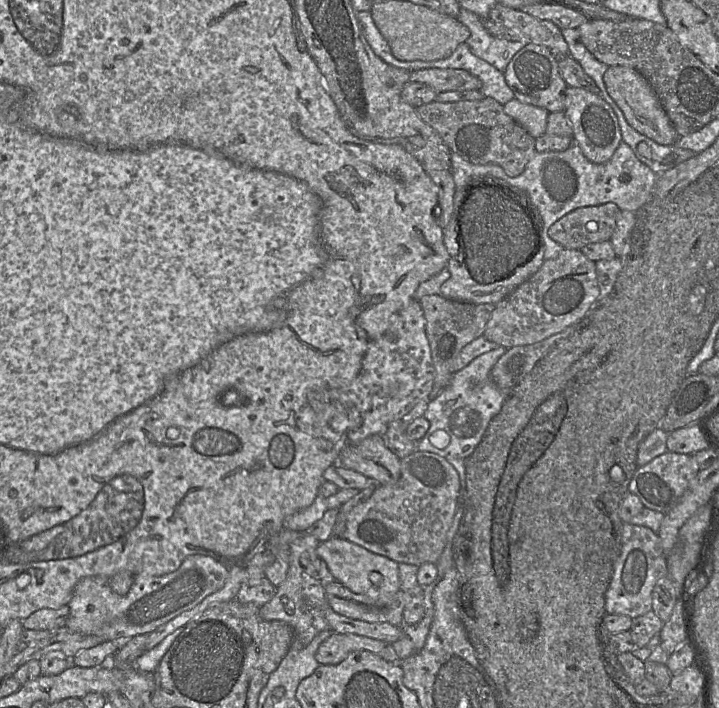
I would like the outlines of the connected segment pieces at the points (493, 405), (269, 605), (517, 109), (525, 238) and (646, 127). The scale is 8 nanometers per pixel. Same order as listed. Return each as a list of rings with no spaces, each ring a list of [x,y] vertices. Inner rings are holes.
[[[497,347],[454,373],[449,384],[430,401],[423,416],[430,422],[430,428],[425,436],[417,441],[417,450],[440,455],[457,470],[460,478],[459,502],[464,508],[467,500],[465,459],[480,444],[490,421],[500,412],[508,397],[509,392],[498,388],[491,378],[491,369],[507,349],[509,348]],[[439,429],[446,431],[451,438],[450,444],[441,449],[436,448],[431,442],[433,433]]]
[[[305,535],[290,544],[286,578],[276,587],[274,597],[259,609],[259,615],[263,620],[282,621],[292,628],[294,636],[291,649],[300,650],[319,633],[330,630],[325,618],[326,610],[330,607],[326,597],[326,588],[335,578],[316,552],[319,543],[320,541],[314,536]]]
[[[512,99],[503,105],[504,112],[521,125],[533,138],[545,134],[549,111]]]
[[[478,179],[467,189],[461,209],[454,208],[443,233],[451,276],[442,284],[440,295],[450,300],[496,305],[534,275],[545,261],[537,211],[525,193],[502,180]]]
[[[610,66],[603,76],[606,90],[623,112],[629,125],[656,143],[668,146],[675,144],[679,135],[661,105],[648,80],[636,70],[625,66]]]

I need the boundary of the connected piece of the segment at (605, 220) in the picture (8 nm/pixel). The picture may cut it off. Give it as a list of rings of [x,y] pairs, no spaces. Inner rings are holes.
[[[614,203],[577,208],[549,228],[552,240],[565,249],[581,249],[597,242],[610,241],[621,210]]]

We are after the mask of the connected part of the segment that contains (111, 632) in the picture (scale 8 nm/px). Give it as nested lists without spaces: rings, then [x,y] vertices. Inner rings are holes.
[[[193,555],[187,557],[179,568],[171,573],[162,576],[133,576],[133,583],[126,595],[113,592],[107,577],[85,577],[73,590],[67,605],[69,615],[63,629],[114,642],[123,642],[141,634],[147,635],[221,589],[227,576],[228,568],[216,559],[206,555]]]

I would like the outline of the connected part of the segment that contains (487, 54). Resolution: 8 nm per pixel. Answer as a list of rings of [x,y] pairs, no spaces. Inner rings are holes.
[[[460,8],[458,20],[470,31],[465,42],[470,51],[502,73],[514,55],[529,43],[528,39],[509,41],[492,36],[484,27],[483,18],[464,8]]]

